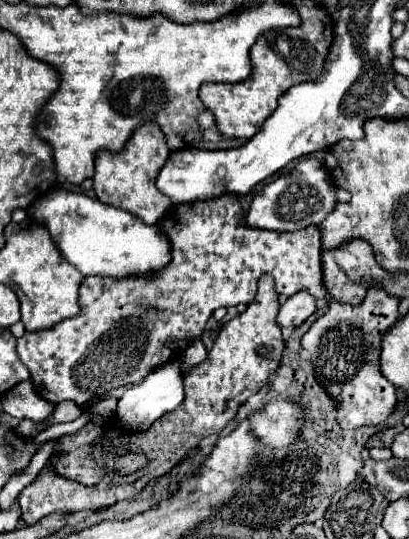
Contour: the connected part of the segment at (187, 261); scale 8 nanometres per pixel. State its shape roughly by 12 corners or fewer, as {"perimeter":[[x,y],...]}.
{"perimeter":[[238,196],[158,222],[170,264],[86,276],[82,314],[18,338],[52,404],[140,384],[216,308],[324,298],[322,234]]}

